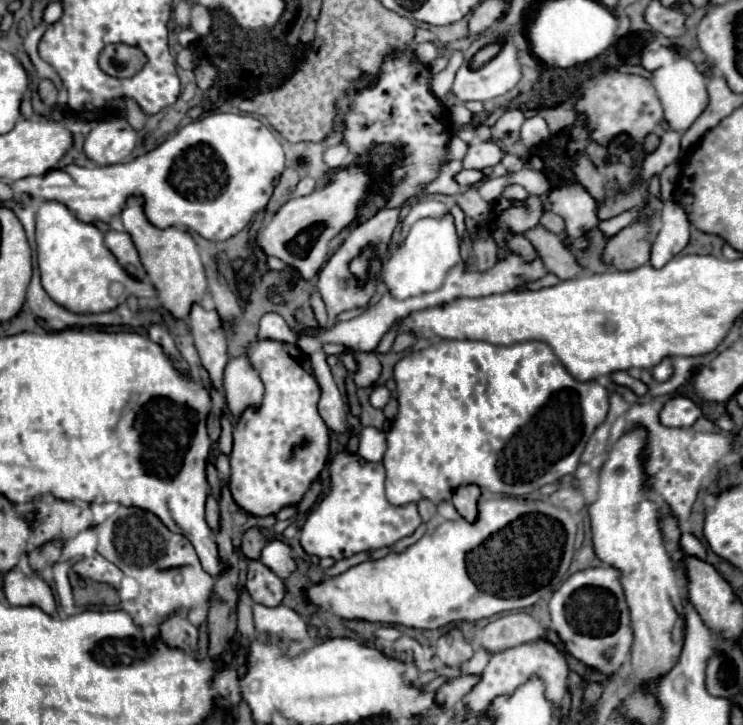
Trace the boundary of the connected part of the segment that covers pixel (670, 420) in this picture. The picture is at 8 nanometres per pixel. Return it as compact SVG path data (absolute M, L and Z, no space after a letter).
M672 397L660 411L660 423L668 427L692 427L702 415L700 407L688 397Z

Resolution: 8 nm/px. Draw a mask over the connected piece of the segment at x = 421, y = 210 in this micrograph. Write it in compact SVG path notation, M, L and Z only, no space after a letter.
M422 201L418 205L412 205L410 213L406 215L406 219L402 221L402 229L400 229L400 235L404 237L410 229L410 225L422 217L442 217L446 211L446 205L440 203L440 201Z

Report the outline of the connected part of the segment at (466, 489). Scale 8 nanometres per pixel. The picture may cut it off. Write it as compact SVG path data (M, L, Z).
M462 485L452 493L452 505L466 521L476 521L478 517L478 497L480 487L478 485Z

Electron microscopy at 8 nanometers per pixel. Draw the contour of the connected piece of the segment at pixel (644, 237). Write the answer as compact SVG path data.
M640 219L634 221L630 227L608 239L602 253L602 261L616 269L638 269L640 265L646 265L652 247L650 235L652 223Z

